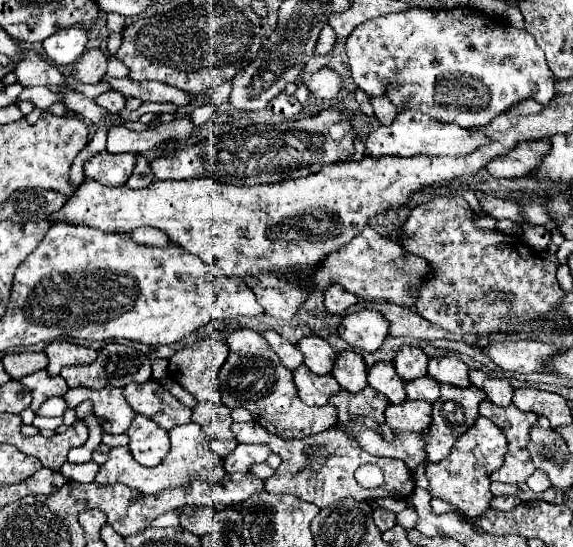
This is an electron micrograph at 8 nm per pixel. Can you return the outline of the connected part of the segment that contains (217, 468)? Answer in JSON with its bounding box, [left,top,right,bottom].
[95,423,225,497]

